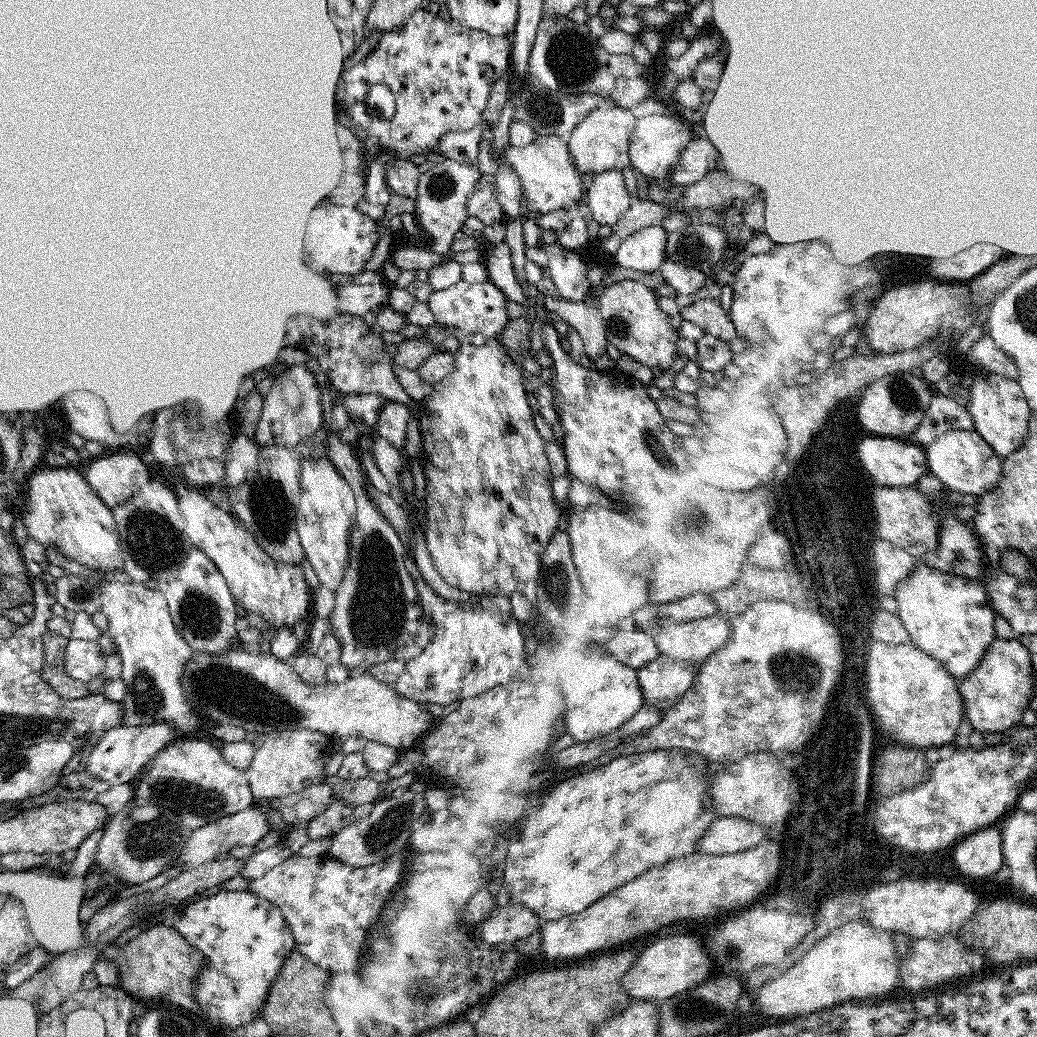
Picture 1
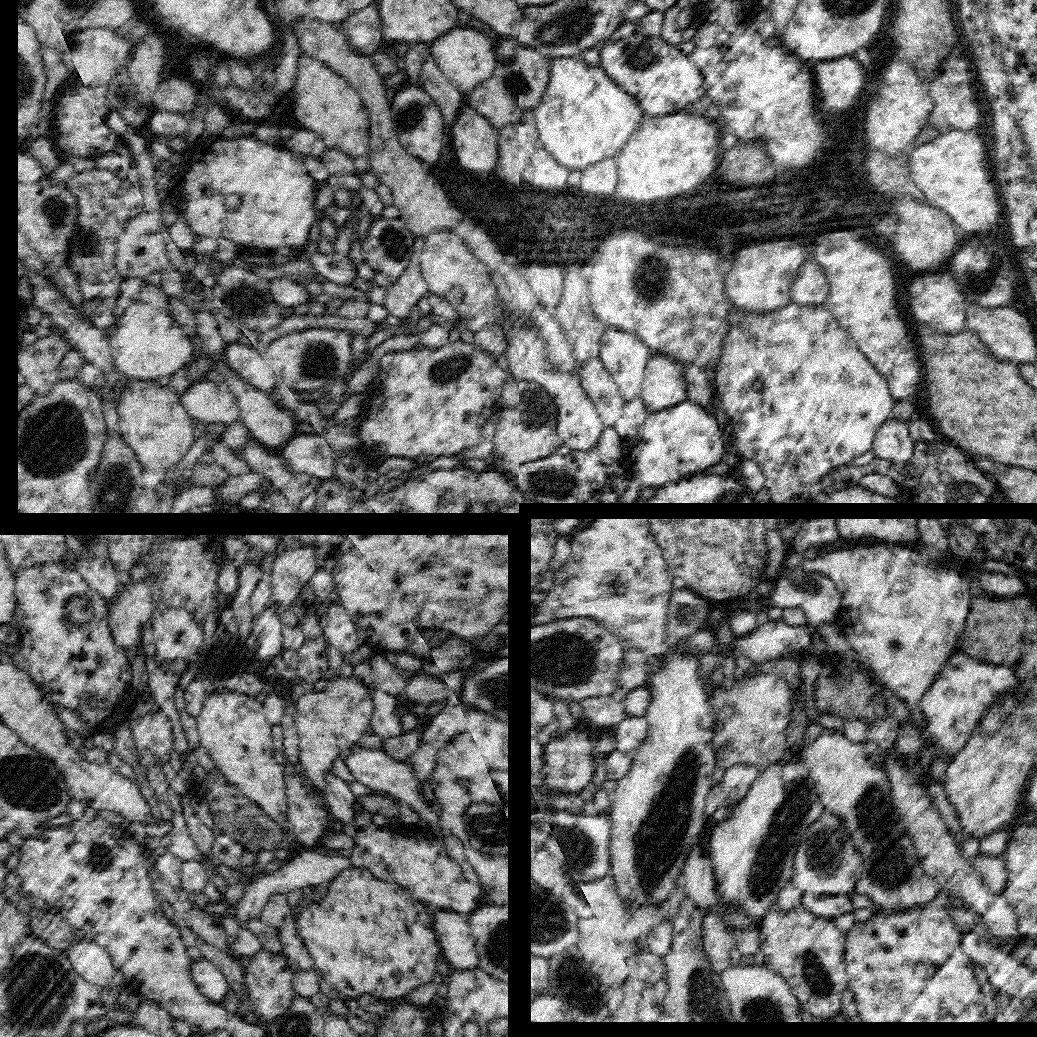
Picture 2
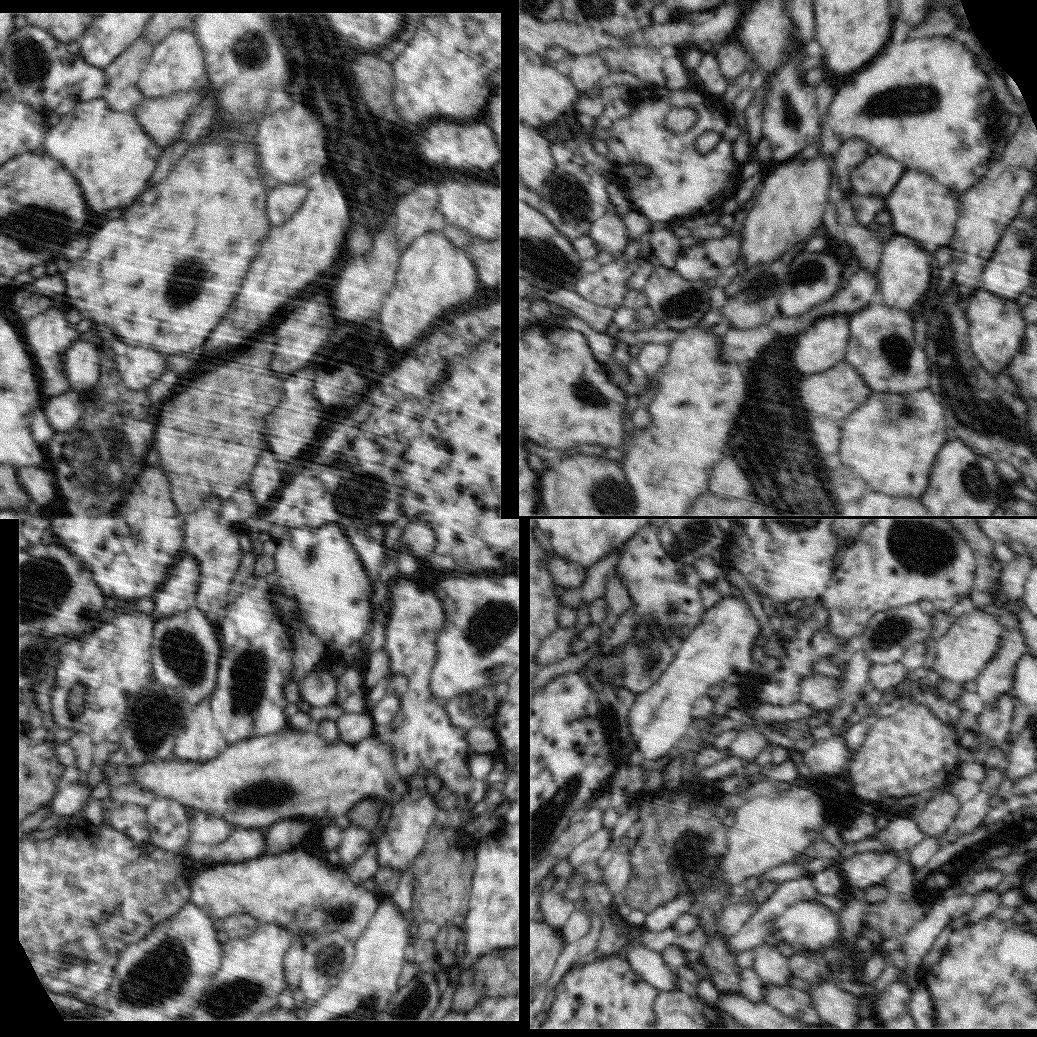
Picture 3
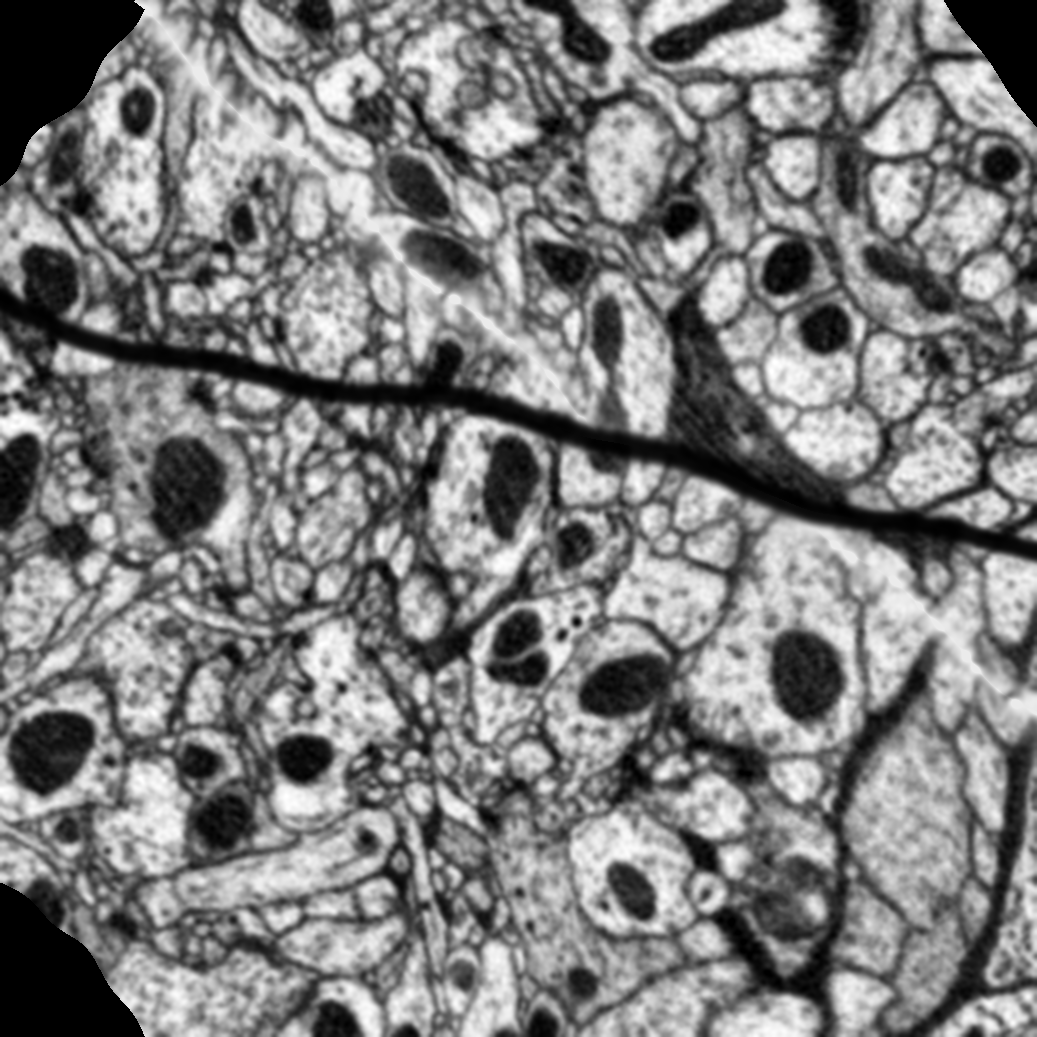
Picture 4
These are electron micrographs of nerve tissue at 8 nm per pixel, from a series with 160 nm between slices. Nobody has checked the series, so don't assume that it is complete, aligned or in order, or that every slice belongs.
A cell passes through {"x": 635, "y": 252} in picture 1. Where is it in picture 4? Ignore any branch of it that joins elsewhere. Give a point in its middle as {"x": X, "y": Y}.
{"x": 350, "y": 147}

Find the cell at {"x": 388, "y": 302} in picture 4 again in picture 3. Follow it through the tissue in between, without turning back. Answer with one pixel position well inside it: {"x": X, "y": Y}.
{"x": 994, "y": 721}

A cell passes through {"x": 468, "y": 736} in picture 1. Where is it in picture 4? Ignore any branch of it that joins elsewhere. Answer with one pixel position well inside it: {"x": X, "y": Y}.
{"x": 607, "y": 661}

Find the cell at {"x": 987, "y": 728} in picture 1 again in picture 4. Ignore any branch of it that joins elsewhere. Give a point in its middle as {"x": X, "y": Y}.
{"x": 896, "y": 375}

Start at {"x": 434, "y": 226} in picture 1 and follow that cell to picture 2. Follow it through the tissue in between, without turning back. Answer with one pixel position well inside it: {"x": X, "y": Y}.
{"x": 176, "y": 633}

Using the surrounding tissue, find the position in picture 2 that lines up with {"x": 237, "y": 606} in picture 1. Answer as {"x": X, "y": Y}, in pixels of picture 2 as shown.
{"x": 571, "y": 813}

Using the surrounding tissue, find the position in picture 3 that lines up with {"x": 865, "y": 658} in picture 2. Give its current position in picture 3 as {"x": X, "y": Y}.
{"x": 475, "y": 883}

